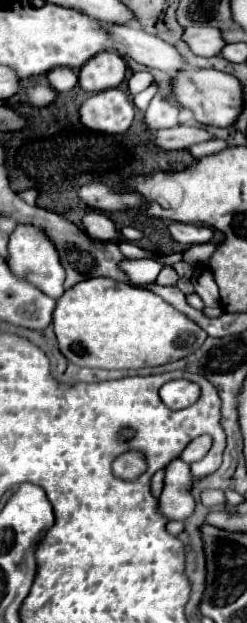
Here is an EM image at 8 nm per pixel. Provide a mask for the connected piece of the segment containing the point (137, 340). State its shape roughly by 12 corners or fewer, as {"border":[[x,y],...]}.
{"border":[[108,277],[54,309],[78,367],[156,367],[208,333],[162,297]]}

